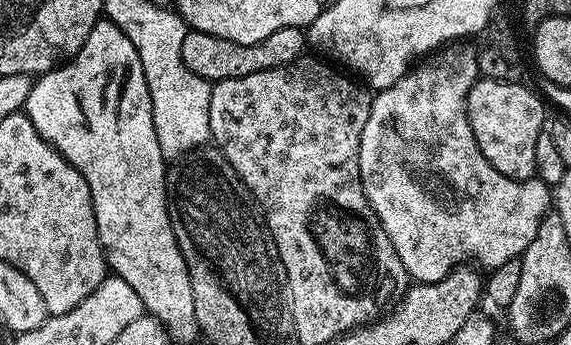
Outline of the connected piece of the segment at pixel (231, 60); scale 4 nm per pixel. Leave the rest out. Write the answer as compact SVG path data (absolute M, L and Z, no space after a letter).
M282 27L258 43L243 45L230 39L218 39L218 35L206 35L206 31L189 29L182 39L182 63L202 79L213 83L222 79L234 79L242 75L254 75L254 71L270 71L286 63L294 63L306 53L306 33L301 27Z

